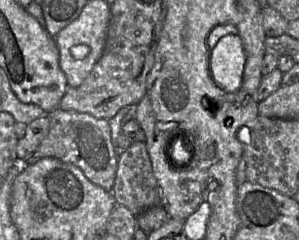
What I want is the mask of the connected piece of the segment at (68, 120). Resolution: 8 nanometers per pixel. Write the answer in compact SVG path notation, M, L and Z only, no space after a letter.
M56 108L48 113L49 131L37 150L23 165L31 165L42 158L56 158L78 167L93 184L111 192L115 181L119 154L111 141L109 121L97 119L90 114Z

